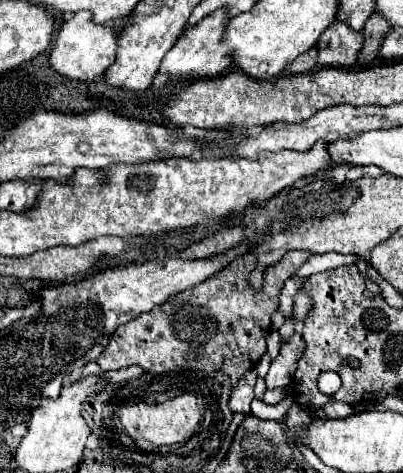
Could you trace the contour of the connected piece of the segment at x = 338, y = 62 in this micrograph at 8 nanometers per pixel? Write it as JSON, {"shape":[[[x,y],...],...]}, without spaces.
{"shape":[[[344,21],[332,23],[318,41],[320,65],[330,65],[330,67],[354,65],[362,49],[362,43],[364,35],[360,31],[352,31],[348,23]]]}

